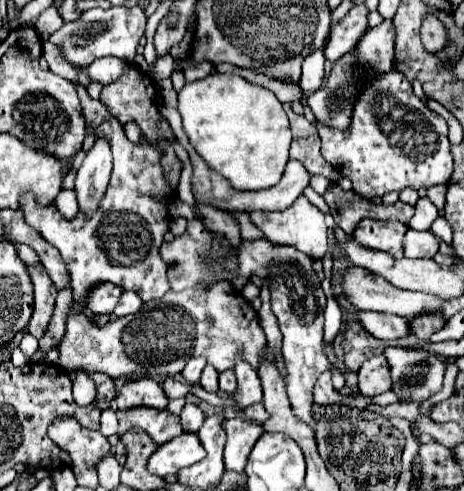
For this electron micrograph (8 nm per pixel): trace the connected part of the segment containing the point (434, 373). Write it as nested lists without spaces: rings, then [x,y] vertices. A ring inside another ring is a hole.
[[[386,348],[384,356],[388,358],[392,372],[392,382],[394,382],[392,390],[398,394],[400,402],[424,402],[442,388],[446,364],[438,356],[416,348]]]

